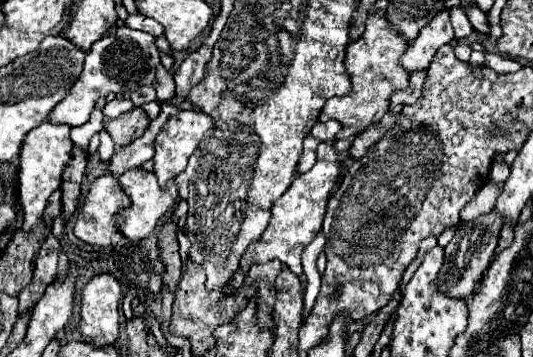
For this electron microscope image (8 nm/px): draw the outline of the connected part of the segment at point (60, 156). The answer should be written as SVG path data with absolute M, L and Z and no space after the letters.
M42 122L40 126L32 128L24 140L24 146L20 152L20 166L18 166L20 204L24 208L24 222L22 222L24 232L32 230L32 226L36 226L40 222L50 194L54 190L58 190L58 186L60 186L64 166L68 164L68 160L72 160L70 150L74 144L72 144L68 132L70 132L70 126Z

